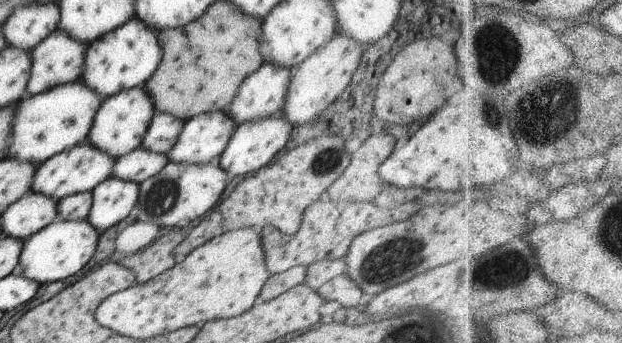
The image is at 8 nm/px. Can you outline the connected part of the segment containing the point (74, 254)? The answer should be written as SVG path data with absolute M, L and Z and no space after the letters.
M57 219L47 227L44 227L39 233L24 240L18 270L25 277L38 281L43 288L50 282L73 277L95 255L100 235L87 220L65 221Z

